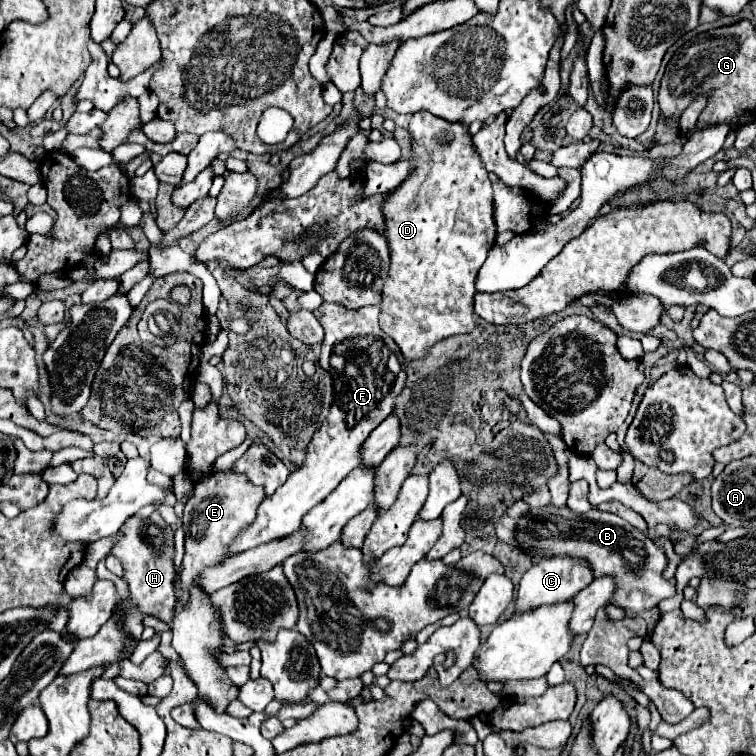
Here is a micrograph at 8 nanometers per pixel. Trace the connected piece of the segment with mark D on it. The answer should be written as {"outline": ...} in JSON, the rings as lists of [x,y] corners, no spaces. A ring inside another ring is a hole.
{"outline":[[[415,112],[409,132],[415,142],[411,162],[417,168],[385,200],[387,204],[383,204],[383,214],[387,218],[385,238],[391,248],[391,270],[383,286],[383,312],[379,322],[383,332],[397,342],[405,360],[419,360],[439,340],[469,334],[475,328],[475,278],[487,258],[489,248],[495,244],[497,230],[493,222],[491,182],[467,128],[459,122],[451,124],[431,112]]]}

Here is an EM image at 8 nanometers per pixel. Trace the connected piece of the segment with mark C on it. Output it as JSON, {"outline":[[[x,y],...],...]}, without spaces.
{"outline":[[[575,556],[543,558],[535,562],[533,568],[527,570],[525,576],[521,578],[517,600],[515,600],[515,612],[537,608],[541,604],[555,604],[555,602],[571,600],[571,596],[581,592],[587,584],[591,584],[591,580],[593,580],[593,566],[585,558],[575,558]]]}

